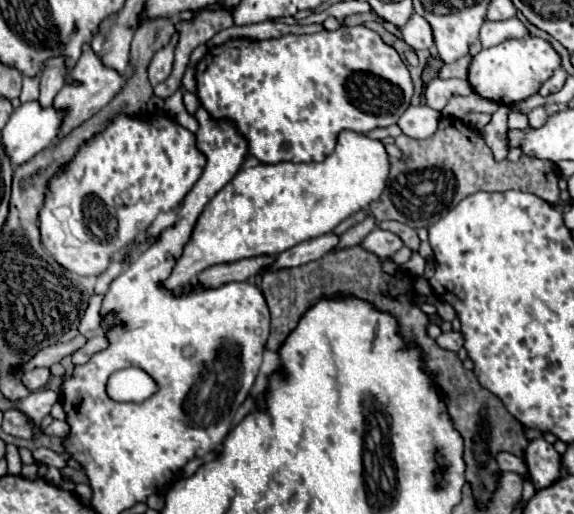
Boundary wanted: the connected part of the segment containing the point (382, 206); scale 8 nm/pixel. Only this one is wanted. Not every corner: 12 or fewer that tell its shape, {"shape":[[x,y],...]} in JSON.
{"shape":[[442,118],[400,134],[376,222],[436,222],[478,192],[558,202],[550,160],[496,162],[476,128]]}

